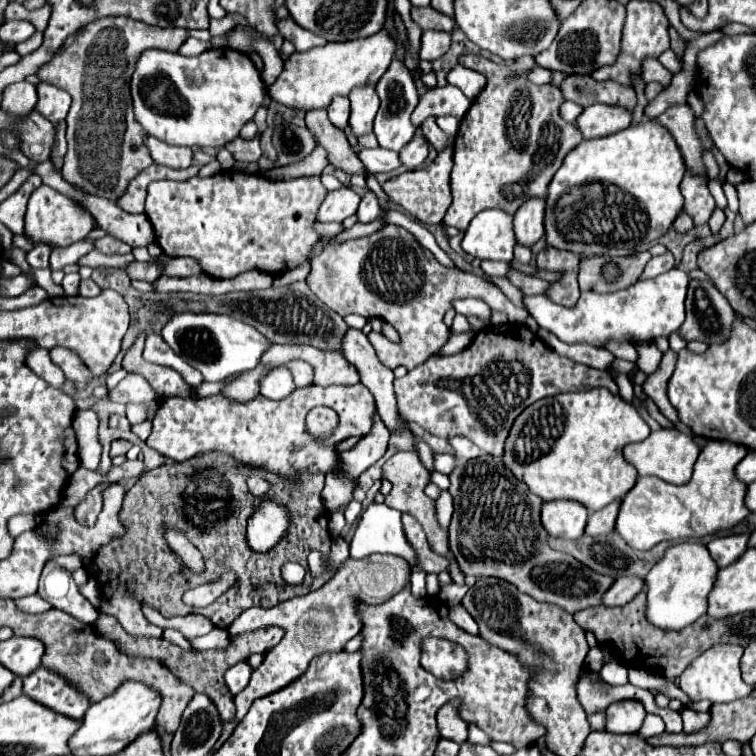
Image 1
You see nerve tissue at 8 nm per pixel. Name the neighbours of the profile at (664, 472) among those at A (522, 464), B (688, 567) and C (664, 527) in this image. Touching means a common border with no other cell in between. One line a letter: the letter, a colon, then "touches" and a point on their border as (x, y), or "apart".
A: touches (625, 457)
B: apart
C: touches (688, 480)

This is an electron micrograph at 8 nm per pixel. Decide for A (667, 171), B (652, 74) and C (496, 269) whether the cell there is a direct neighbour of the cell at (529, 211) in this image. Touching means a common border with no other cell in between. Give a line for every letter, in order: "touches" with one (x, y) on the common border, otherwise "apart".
A: touches (544, 217)
B: apart
C: apart

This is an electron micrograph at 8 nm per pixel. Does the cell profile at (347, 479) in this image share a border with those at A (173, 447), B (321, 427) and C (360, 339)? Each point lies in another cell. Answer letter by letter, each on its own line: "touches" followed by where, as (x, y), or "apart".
A: touches (371, 428)
B: apart
C: touches (383, 424)

